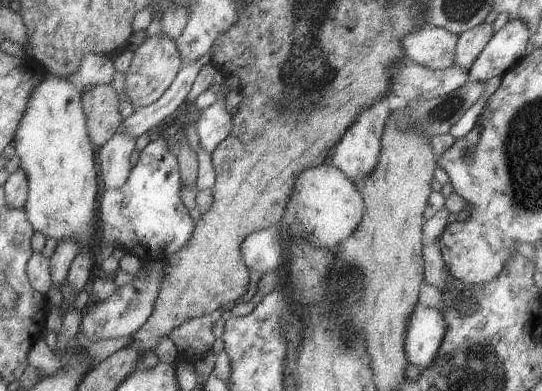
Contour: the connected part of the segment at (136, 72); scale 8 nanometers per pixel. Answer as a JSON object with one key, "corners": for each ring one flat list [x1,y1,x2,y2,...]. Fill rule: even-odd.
{"corners":[[163,31,155,33,153,37,145,38,134,52,129,71,125,74,126,95,135,108,149,106,167,92,182,67,183,61,176,41,168,37]]}

